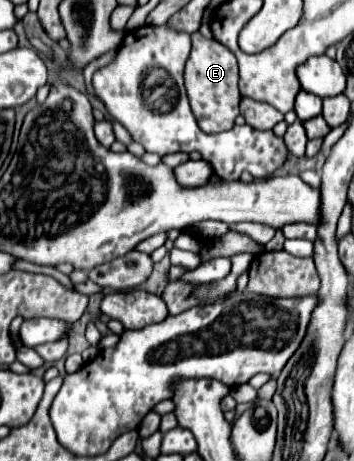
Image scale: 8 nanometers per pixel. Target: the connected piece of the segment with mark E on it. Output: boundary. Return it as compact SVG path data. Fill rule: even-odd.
M193 33L193 49L185 65L185 87L191 111L205 133L221 133L229 131L235 125L235 117L239 115L241 93L237 89L239 71L235 55L223 47L215 39L207 39L201 33Z

